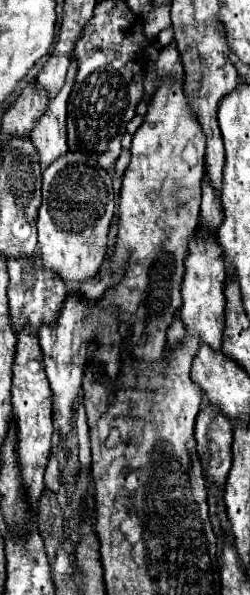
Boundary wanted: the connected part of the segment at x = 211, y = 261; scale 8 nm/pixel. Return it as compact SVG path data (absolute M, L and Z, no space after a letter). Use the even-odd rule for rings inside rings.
M199 232L191 240L191 254L187 256L187 274L183 278L183 306L181 306L181 322L189 336L199 336L203 344L211 346L211 350L219 352L223 344L223 328L225 328L225 280L227 272L223 266L223 258L219 258L219 246L215 238L199 238Z

